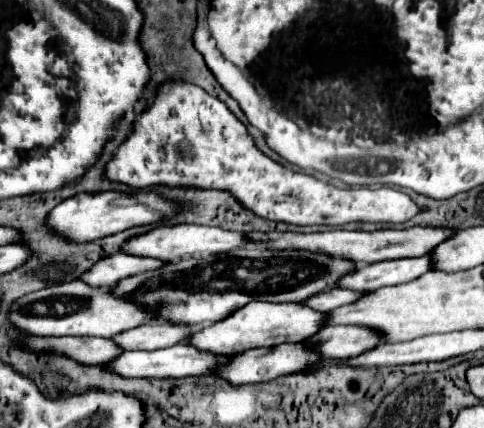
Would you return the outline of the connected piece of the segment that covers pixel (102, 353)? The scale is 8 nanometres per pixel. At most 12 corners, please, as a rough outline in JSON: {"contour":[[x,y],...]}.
{"contour":[[40,338],[30,350],[52,350],[80,364],[104,364],[124,354],[110,338]]}

